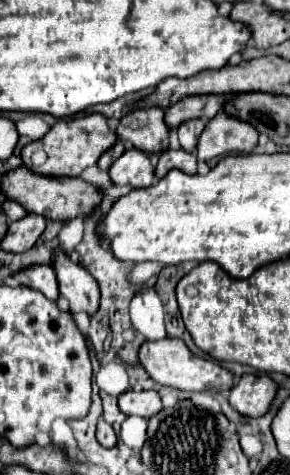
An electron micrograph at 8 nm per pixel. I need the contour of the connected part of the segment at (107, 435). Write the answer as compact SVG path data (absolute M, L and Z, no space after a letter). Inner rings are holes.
M100 422L98 424L98 430L96 430L96 440L104 446L104 448L112 448L116 444L116 434L112 430L110 424L106 422Z

